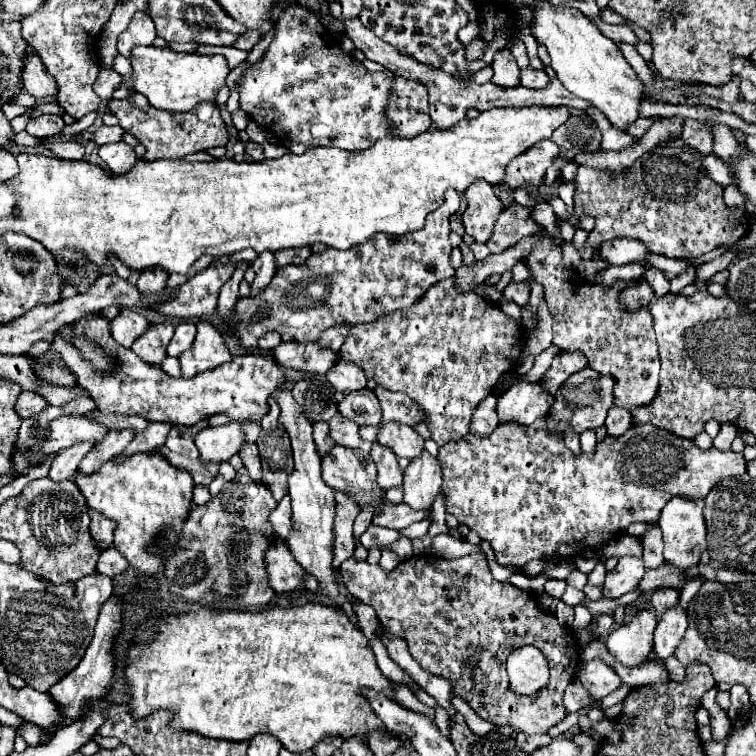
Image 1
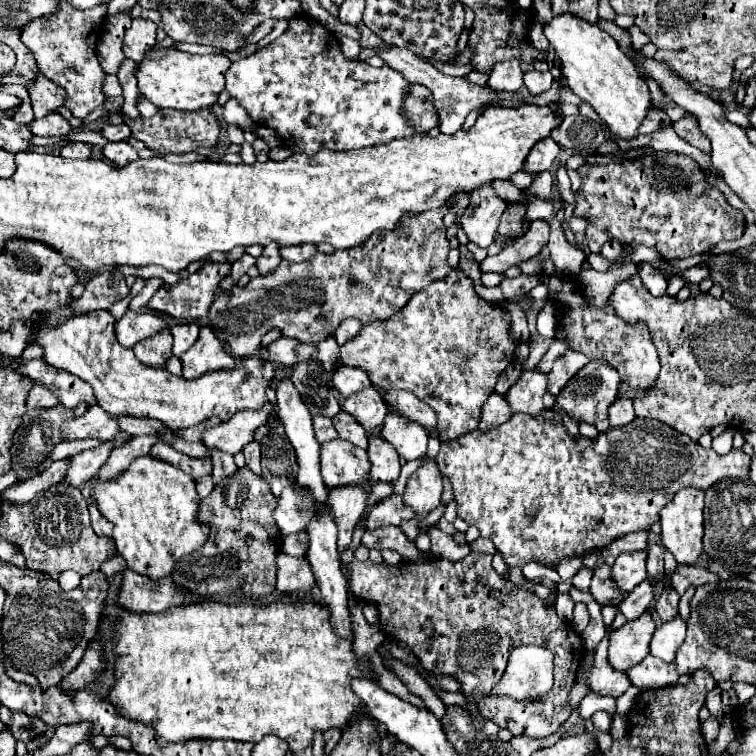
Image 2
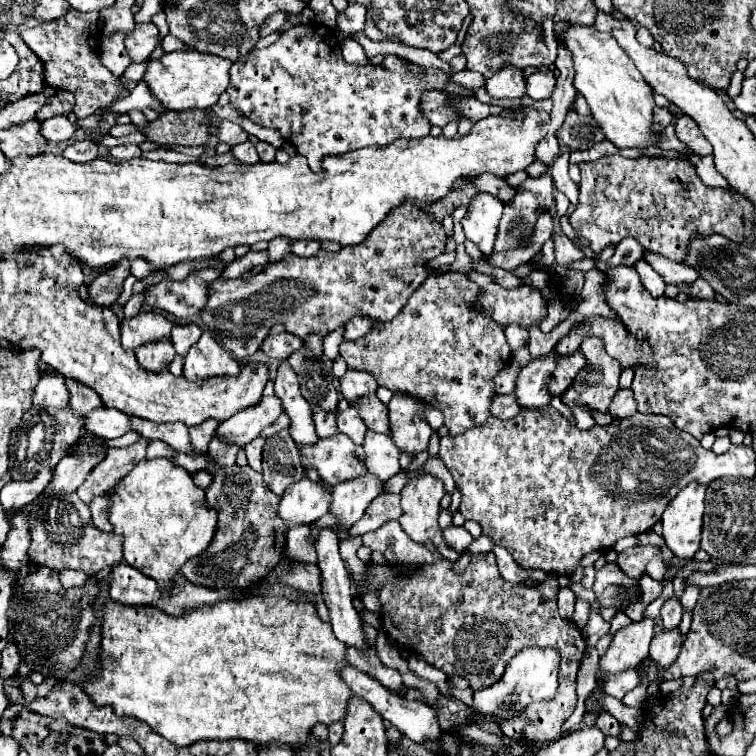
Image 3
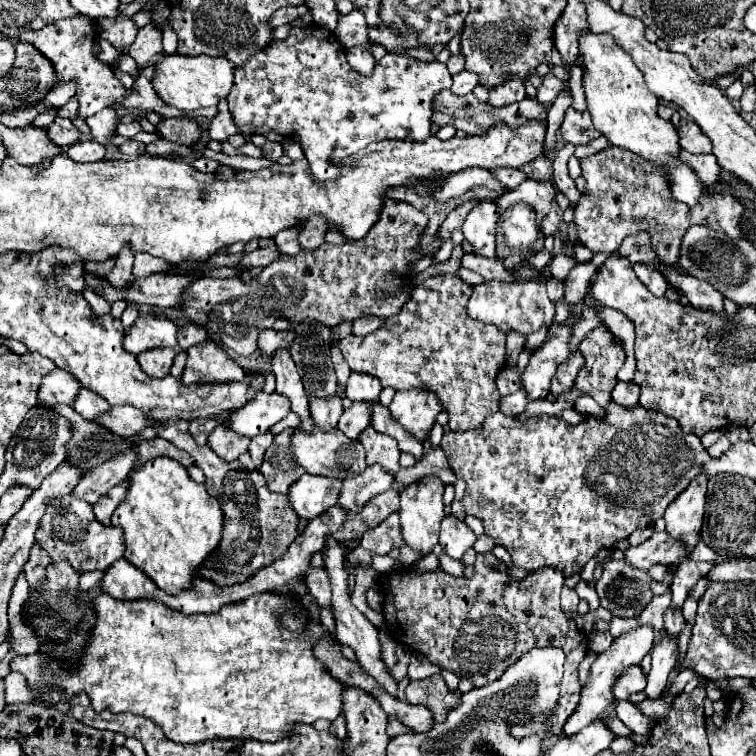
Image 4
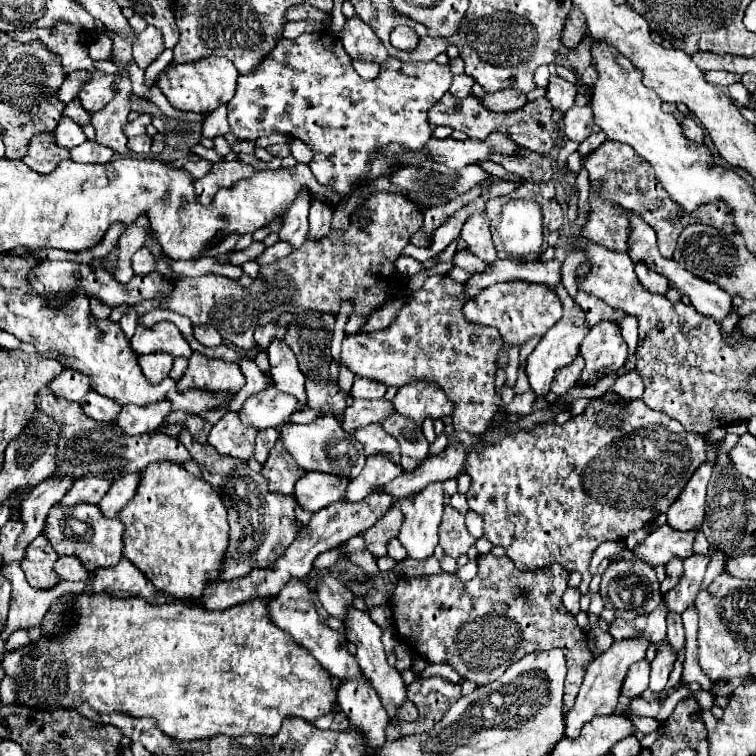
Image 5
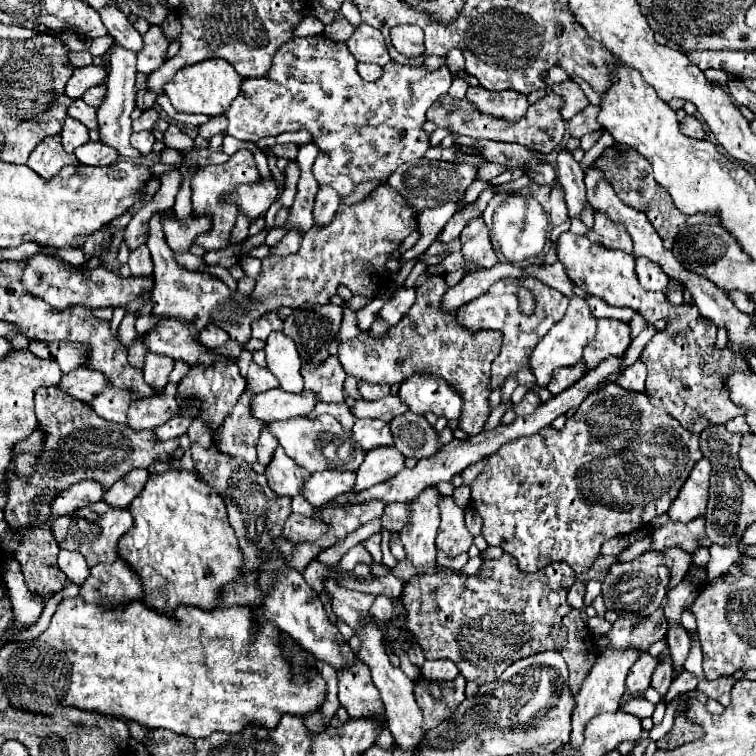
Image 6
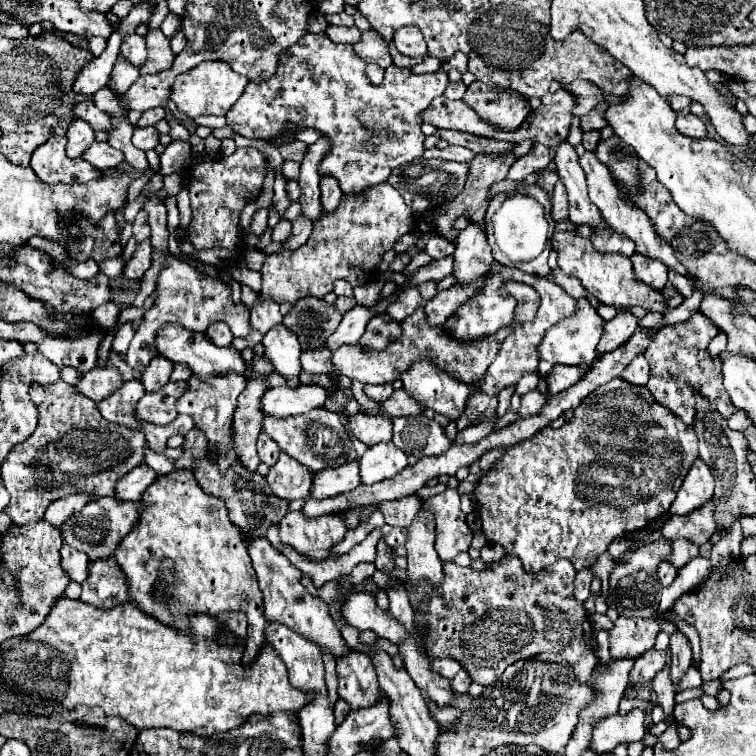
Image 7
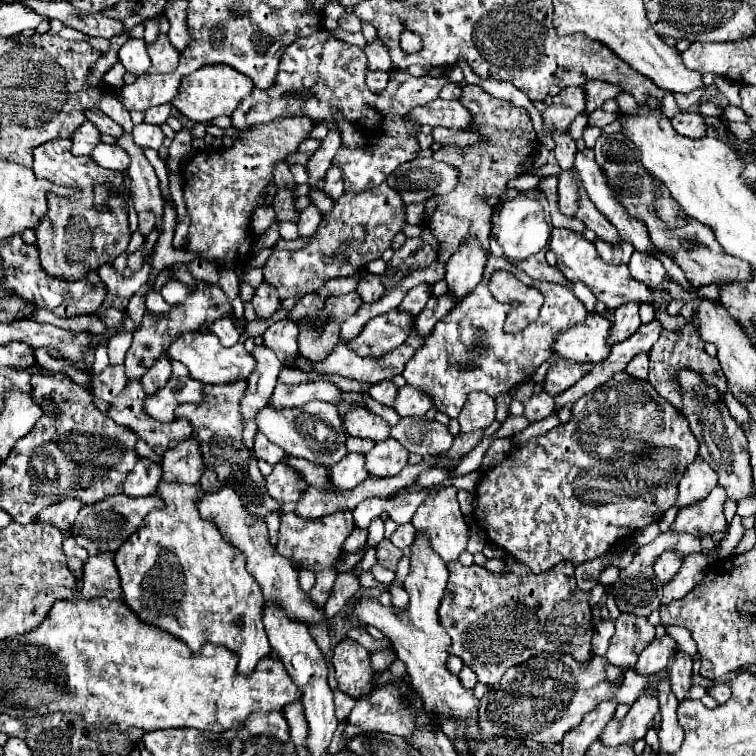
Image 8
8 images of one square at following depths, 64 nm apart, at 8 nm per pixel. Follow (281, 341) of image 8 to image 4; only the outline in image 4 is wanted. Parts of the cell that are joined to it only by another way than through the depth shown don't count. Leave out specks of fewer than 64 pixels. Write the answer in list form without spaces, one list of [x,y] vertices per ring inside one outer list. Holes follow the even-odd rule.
[[[278,350],[276,356],[272,358],[272,370],[276,376],[276,392],[286,396],[290,400],[292,412],[300,418],[298,430],[300,432],[312,432],[314,424],[308,412],[308,396],[304,394],[302,388],[302,378],[288,354],[288,350]]]

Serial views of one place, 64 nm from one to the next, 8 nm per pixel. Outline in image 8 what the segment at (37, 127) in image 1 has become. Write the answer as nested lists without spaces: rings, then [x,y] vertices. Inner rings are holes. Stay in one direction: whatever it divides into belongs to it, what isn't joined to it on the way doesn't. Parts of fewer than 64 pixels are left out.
[[[84,122],[80,128],[76,128],[76,132],[72,136],[70,152],[74,156],[88,156],[98,142],[100,142],[98,128],[92,122]]]

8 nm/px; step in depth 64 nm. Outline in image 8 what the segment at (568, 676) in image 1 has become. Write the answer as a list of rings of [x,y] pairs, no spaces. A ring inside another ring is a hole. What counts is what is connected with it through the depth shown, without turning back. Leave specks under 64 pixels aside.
[[[512,556],[504,561],[504,574],[492,574],[478,564],[472,564],[468,568],[460,562],[446,564],[450,578],[444,590],[444,600],[440,600],[440,624],[444,624],[444,630],[452,640],[450,652],[454,656],[460,656],[462,662],[474,670],[478,682],[490,686],[500,682],[502,674],[510,666],[522,664],[540,652],[568,652],[570,656],[576,656],[580,664],[584,664],[584,660],[592,656],[590,638],[594,634],[594,624],[588,606],[588,594],[576,588],[574,566],[570,562],[560,562],[548,572],[534,574]]]

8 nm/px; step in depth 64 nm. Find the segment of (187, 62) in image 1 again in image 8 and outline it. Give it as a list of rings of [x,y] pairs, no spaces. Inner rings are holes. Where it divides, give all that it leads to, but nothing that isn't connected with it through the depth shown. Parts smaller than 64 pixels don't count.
[[[210,64],[204,68],[198,68],[196,72],[184,76],[184,80],[180,82],[178,88],[178,96],[172,100],[172,104],[180,110],[180,114],[184,114],[186,118],[194,120],[194,122],[206,122],[212,118],[218,118],[222,114],[230,116],[236,108],[236,104],[248,96],[248,92],[252,92],[252,80],[240,72],[236,72],[234,68],[228,68],[226,64]]]

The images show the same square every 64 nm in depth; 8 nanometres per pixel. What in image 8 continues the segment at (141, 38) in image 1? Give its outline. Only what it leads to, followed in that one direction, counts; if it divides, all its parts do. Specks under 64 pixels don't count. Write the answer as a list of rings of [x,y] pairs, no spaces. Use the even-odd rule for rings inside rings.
[[[158,34],[158,40],[154,44],[148,44],[148,54],[152,60],[148,74],[168,74],[178,66],[178,50],[164,34]]]

